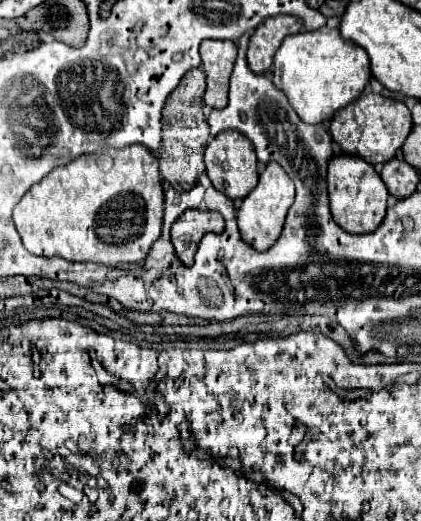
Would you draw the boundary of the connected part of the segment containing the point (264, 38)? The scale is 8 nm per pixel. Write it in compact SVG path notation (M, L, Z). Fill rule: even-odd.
M272 16L264 20L254 34L250 36L248 46L248 66L254 74L264 74L272 68L272 60L282 40L290 34L298 34L302 30L302 20L296 16Z

